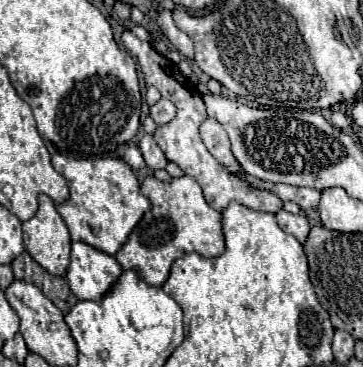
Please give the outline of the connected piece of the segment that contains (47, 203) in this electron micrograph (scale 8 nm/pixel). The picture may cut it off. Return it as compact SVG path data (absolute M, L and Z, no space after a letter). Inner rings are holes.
M39 196L37 214L23 222L25 250L35 262L53 276L65 276L69 268L71 238L49 196Z

